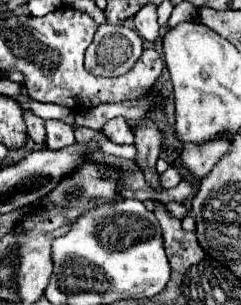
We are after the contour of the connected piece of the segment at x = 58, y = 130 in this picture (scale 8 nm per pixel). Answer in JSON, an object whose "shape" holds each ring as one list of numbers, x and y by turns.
{"shape":[[46,121,46,131,48,131,46,137,48,149,64,149,76,141,72,127,62,121]]}

